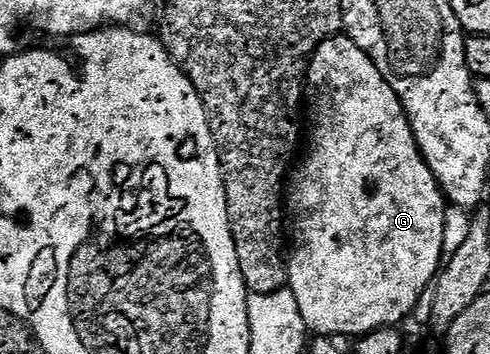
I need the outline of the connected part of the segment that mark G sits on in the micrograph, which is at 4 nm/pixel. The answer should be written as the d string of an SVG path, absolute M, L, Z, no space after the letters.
M344 33L335 34L332 38L323 40L317 51L307 63L304 81L307 83L307 114L309 110L309 122L313 127L308 127L307 141L303 146L305 159L301 167L294 169L291 181L287 186L287 230L293 233L293 238L298 246L287 254L287 289L294 296L294 302L298 305L298 314L305 321L306 327L314 335L336 336L335 334L353 334L352 336L364 336L372 334L375 330L392 327L393 322L401 322L410 317L421 293L434 281L438 273L439 265L443 260L444 224L447 206L444 201L433 202L435 195L435 183L433 173L425 163L425 157L413 138L413 130L409 126L409 120L405 117L405 110L401 102L395 96L395 92L383 80L379 68L359 49Z

